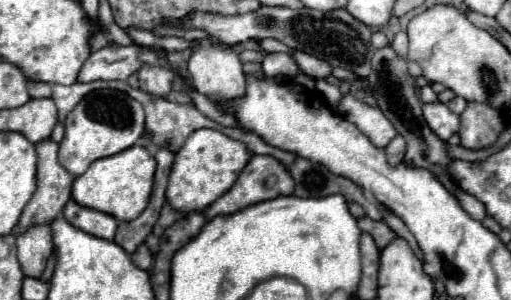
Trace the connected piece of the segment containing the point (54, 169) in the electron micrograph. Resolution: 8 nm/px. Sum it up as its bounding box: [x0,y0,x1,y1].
[19,138,73,232]

